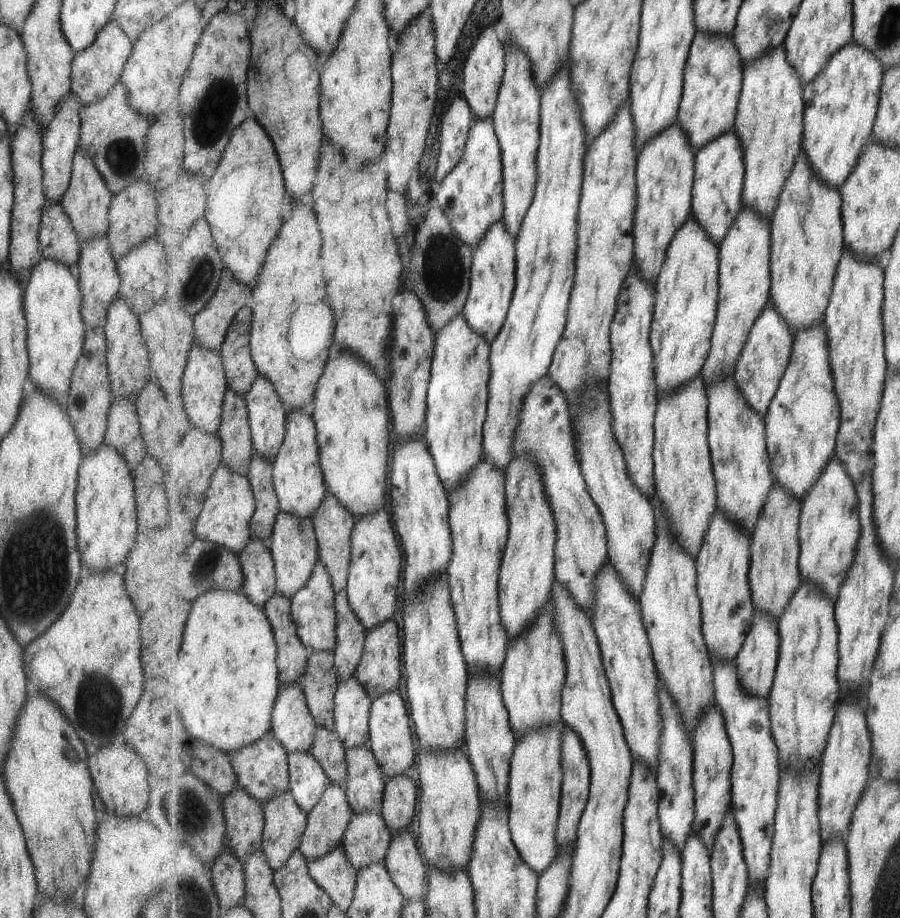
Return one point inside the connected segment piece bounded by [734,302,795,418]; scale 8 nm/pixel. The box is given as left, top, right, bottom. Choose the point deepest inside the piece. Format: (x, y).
(767, 354)

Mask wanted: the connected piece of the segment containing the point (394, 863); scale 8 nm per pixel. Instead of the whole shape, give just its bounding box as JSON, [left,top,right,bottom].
[384,831,429,901]

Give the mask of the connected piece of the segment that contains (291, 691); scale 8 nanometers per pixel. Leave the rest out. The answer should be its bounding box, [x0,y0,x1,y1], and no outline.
[272,684,318,753]

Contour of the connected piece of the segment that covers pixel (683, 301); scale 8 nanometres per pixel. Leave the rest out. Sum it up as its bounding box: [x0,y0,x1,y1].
[651,218,720,402]

